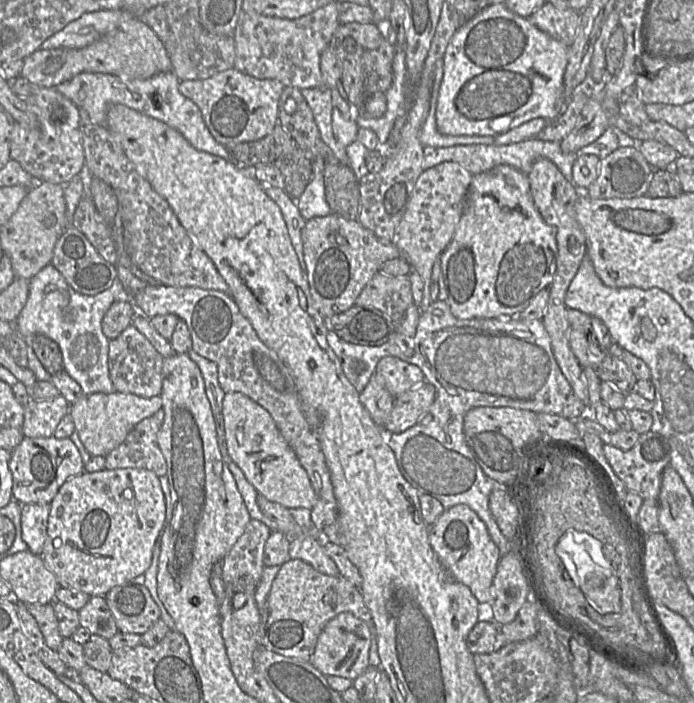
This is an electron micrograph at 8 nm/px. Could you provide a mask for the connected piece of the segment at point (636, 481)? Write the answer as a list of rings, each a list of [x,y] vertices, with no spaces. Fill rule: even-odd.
[[[652,431],[641,434],[637,443],[628,451],[604,444],[603,453],[616,476],[629,491],[636,493],[643,500],[658,499],[662,472],[670,464],[670,445],[663,435]]]

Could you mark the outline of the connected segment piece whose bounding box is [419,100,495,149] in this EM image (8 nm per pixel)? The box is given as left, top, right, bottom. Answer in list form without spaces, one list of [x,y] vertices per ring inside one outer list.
[[[430,100],[428,117],[422,125],[419,140],[425,149],[451,147],[457,145],[495,145],[493,136],[451,136],[438,132],[435,119],[436,100]]]

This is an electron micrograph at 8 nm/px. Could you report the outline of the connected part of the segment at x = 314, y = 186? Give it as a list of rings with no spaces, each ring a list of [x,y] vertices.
[[[317,158],[313,160],[312,167],[312,179],[301,196],[296,199],[298,209],[306,221],[314,217],[323,217],[332,213],[325,198],[322,159]]]

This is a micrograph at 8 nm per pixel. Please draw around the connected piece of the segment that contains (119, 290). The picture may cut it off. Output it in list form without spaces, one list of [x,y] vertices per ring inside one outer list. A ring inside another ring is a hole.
[[[49,263],[28,283],[27,301],[13,324],[14,330],[25,340],[28,365],[37,381],[51,378],[31,346],[31,336],[41,333],[58,344],[64,371],[80,385],[84,394],[115,392],[108,368],[109,339],[102,331],[101,322],[114,301],[129,299],[121,281],[116,277],[113,284],[103,292],[93,296],[84,295],[73,290],[55,266]]]

